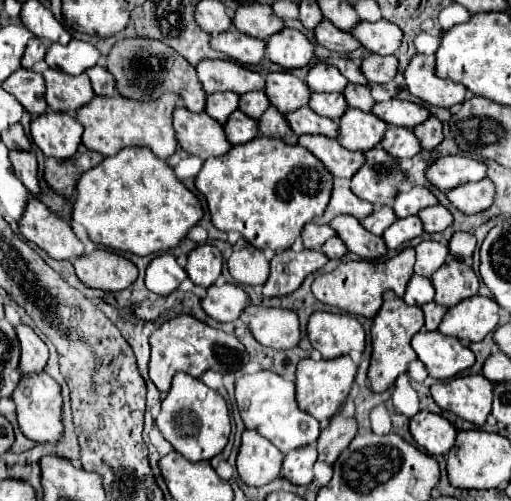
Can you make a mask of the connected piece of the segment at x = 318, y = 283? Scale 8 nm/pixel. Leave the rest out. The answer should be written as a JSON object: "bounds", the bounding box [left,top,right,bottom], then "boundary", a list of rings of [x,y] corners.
{"bounds":[311,248,415,318],"boundary":[[[405,248],[395,258],[389,258],[387,262],[379,260],[349,260],[341,262],[333,272],[321,274],[313,280],[311,290],[317,300],[323,304],[329,304],[333,308],[339,308],[341,312],[353,314],[353,316],[365,316],[373,318],[381,308],[381,294],[385,290],[393,290],[399,298],[405,294],[405,286],[409,278],[413,276],[413,264],[415,264],[415,250]]]}

